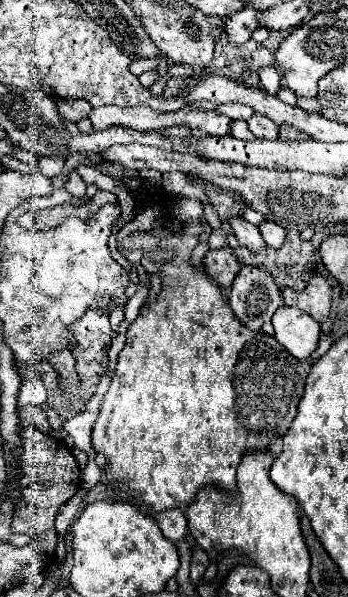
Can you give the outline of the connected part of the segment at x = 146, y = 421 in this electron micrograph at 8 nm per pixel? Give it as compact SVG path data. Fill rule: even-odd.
M186 223L182 227L182 235L172 235L172 237L166 237L166 239L157 239L153 237L150 232L135 231L131 235L124 238L122 241L123 255L127 252L134 250L141 250L143 252L152 252L157 247L170 247L170 249L176 249L174 257L170 261L162 261L162 263L154 263L148 259L148 255L144 255L142 259L142 267L148 271L148 273L154 273L154 271L160 271L162 273L162 293L158 295L158 299L146 307L142 307L144 311L140 311L138 319L130 325L128 333L126 333L126 345L124 349L120 351L120 357L118 357L118 365L116 365L116 371L112 375L112 383L110 383L110 389L102 401L102 407L100 407L100 415L96 419L96 425L92 429L92 445L94 445L94 451L98 453L104 453L106 461L108 461L108 471L106 471L106 477L110 483L116 483L116 487L124 493L130 493L132 497L138 497L142 499L154 513L164 513L164 511L170 511L170 509L180 509L180 511L186 511L188 505L194 501L194 495L198 495L202 489L206 487L222 487L224 491L230 491L230 495L236 495L238 489L236 489L236 467L240 465L242 457L248 453L248 451L266 451L278 437L284 437L284 433L288 431L290 423L294 421L296 417L296 411L298 411L298 403L304 395L304 381L306 381L306 375L310 371L310 365L306 361L298 361L296 357L292 357L274 337L270 335L264 335L262 331L250 331L246 329L244 325L240 325L236 319L234 319L234 313L230 311L230 305L228 301L220 295L220 287L208 279L208 275L202 271L202 269L196 269L190 265L190 253L192 249L198 245L198 235L202 233L202 225L198 223Z

